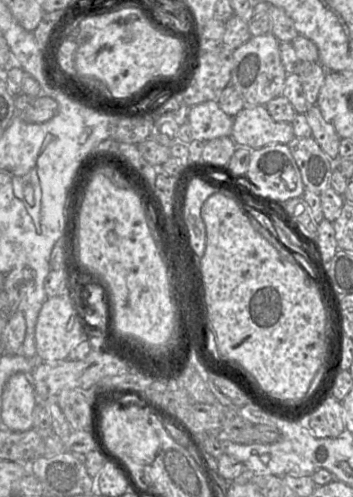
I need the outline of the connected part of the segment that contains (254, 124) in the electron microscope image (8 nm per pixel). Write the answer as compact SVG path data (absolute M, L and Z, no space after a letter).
M246 105L235 117L231 130L237 146L259 149L270 144L289 144L294 138L289 122L278 122L263 105Z

